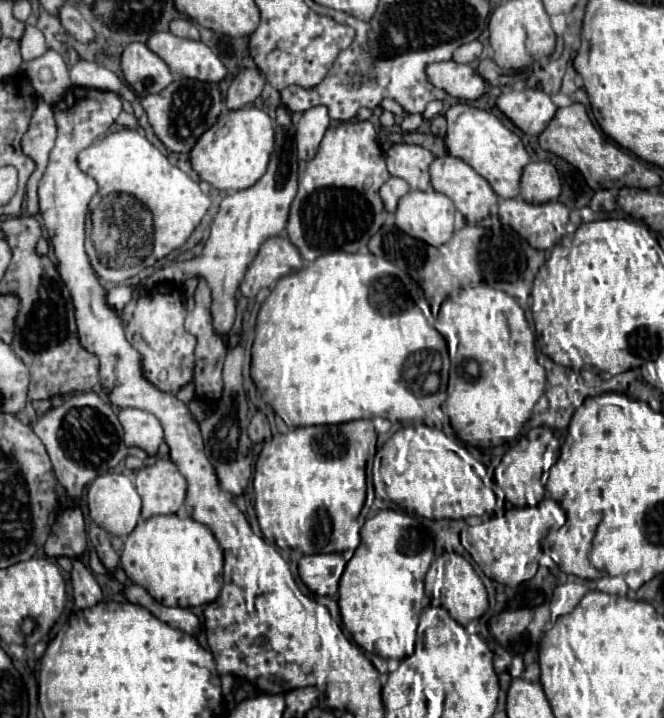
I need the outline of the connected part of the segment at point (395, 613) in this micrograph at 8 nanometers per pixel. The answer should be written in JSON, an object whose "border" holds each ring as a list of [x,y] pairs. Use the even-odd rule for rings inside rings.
{"border":[[[385,509],[367,519],[361,527],[361,542],[339,581],[339,609],[342,624],[355,643],[379,657],[403,659],[414,653],[419,616],[425,598],[424,577],[434,558],[433,541],[419,521],[401,511]]]}

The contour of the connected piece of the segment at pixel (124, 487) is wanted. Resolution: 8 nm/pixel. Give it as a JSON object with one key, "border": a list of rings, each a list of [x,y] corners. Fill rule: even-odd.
{"border":[[[121,473],[99,475],[91,483],[87,497],[89,497],[91,519],[101,529],[105,529],[107,533],[111,533],[115,537],[125,537],[125,535],[129,535],[135,529],[135,525],[139,521],[139,515],[141,515],[141,497],[137,495],[135,485],[133,485],[133,481],[127,475],[121,475]]]}

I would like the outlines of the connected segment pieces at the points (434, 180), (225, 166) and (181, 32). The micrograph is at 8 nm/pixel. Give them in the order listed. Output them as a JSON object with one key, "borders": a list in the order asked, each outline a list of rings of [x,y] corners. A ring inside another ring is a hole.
{"borders":[[[[451,155],[437,157],[431,163],[431,185],[435,191],[453,199],[457,211],[461,211],[461,215],[467,219],[469,225],[483,221],[489,215],[489,209],[499,201],[499,195],[491,189],[491,185],[481,175],[477,175],[465,161]]],[[[247,105],[243,109],[219,115],[219,121],[207,133],[203,133],[191,151],[191,165],[199,177],[211,183],[215,189],[241,191],[255,185],[265,175],[273,147],[275,127],[271,117],[265,111]]],[[[173,19],[169,25],[171,33],[175,33],[177,37],[191,37],[191,39],[199,39],[199,31],[195,27],[193,21],[189,19]]]]}

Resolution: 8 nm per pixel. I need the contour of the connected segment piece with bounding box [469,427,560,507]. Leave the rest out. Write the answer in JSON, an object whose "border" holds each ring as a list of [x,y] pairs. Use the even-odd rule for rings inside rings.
{"border":[[[539,427],[527,431],[525,435],[521,435],[516,440],[514,446],[511,446],[509,453],[502,458],[501,463],[496,468],[490,461],[490,465],[486,466],[478,455],[478,458],[469,452],[469,457],[475,459],[475,477],[479,477],[479,481],[483,479],[485,487],[491,489],[494,485],[494,479],[497,485],[505,491],[507,499],[517,507],[536,506],[545,496],[545,487],[541,483],[541,475],[543,470],[550,469],[558,459],[560,444],[553,431],[549,427]],[[495,470],[495,472],[494,472]],[[527,486],[527,495],[525,498],[525,487]]]}

